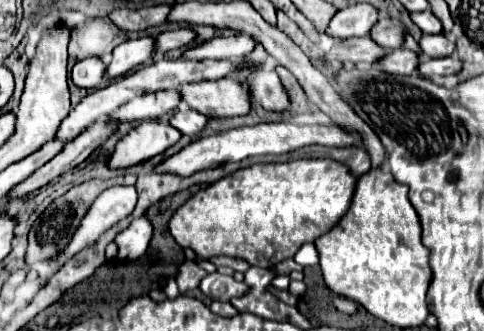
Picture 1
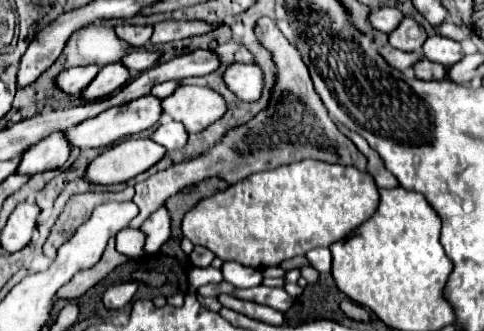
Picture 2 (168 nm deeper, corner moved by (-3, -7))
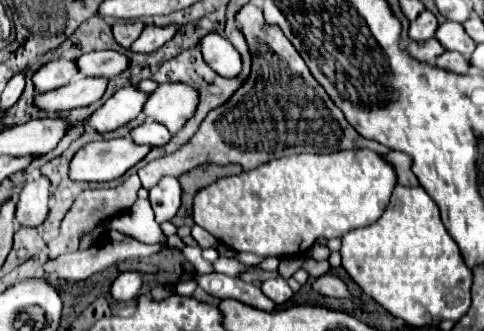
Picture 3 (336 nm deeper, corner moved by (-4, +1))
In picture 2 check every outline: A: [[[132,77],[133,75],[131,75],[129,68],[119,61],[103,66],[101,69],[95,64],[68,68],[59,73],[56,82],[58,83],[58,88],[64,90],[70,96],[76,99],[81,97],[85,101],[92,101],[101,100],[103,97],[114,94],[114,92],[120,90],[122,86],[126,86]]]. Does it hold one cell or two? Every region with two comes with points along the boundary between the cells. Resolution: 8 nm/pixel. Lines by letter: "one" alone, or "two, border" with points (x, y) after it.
A: two, border (99, 68), (96, 75), (84, 88), (81, 96)

